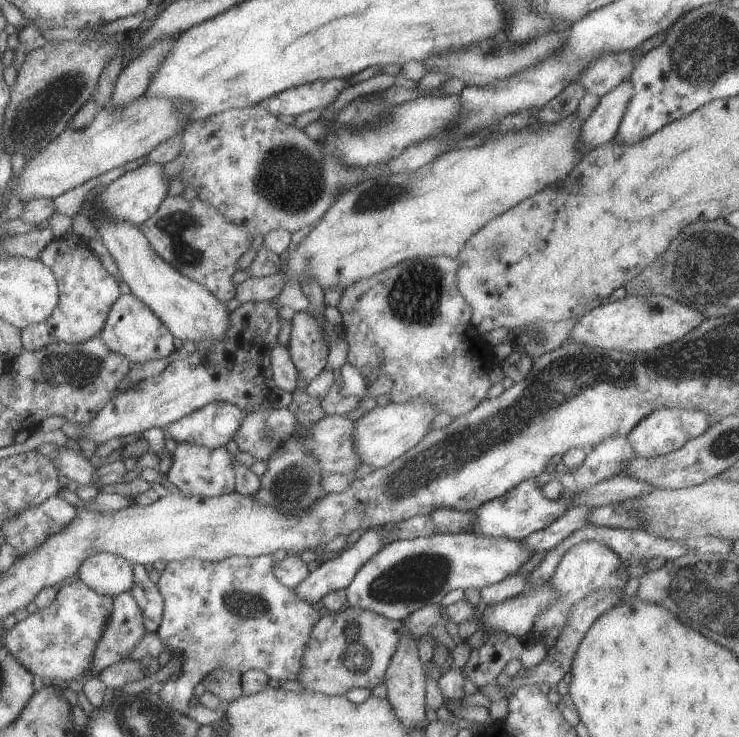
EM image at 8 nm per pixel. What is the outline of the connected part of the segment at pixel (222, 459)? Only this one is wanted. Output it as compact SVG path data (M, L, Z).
M177 442L177 449L173 455L174 464L168 472L168 482L174 483L180 490L191 495L220 497L235 493L237 472L234 457L226 446L212 450L202 444Z

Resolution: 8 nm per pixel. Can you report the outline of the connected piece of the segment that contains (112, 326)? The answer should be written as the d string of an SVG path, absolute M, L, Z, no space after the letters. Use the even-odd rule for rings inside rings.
M133 292L124 294L112 309L110 320L100 337L118 354L130 358L133 364L142 364L160 358L170 358L178 349L176 335L159 314Z

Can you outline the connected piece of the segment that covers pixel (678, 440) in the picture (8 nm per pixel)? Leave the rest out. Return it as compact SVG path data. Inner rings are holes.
M664 408L652 411L646 418L643 418L627 434L630 446L638 456L646 458L656 458L665 454L677 451L692 438L704 434L710 428L708 416L700 410L680 410L680 408Z

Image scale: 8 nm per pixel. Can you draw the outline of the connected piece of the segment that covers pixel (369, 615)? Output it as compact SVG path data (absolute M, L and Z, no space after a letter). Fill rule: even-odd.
M349 606L344 611L328 613L321 618L316 626L312 640L324 640L324 656L318 652L316 646L308 648L308 654L304 658L304 670L300 674L299 681L310 692L326 693L328 696L342 696L356 688L369 688L372 691L380 684L387 684L388 670L400 648L400 642L406 634L406 624L402 620L394 620L378 614L372 610L363 610Z

